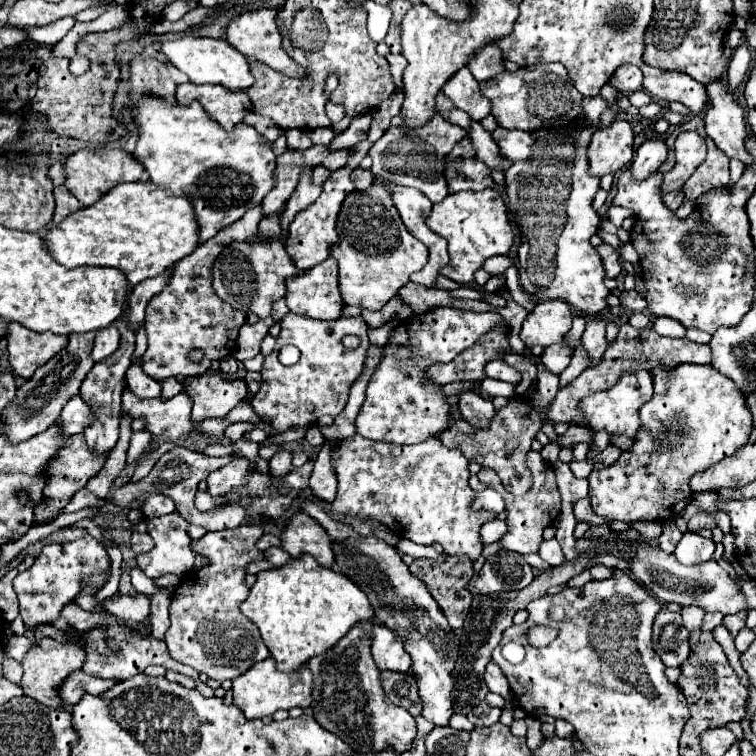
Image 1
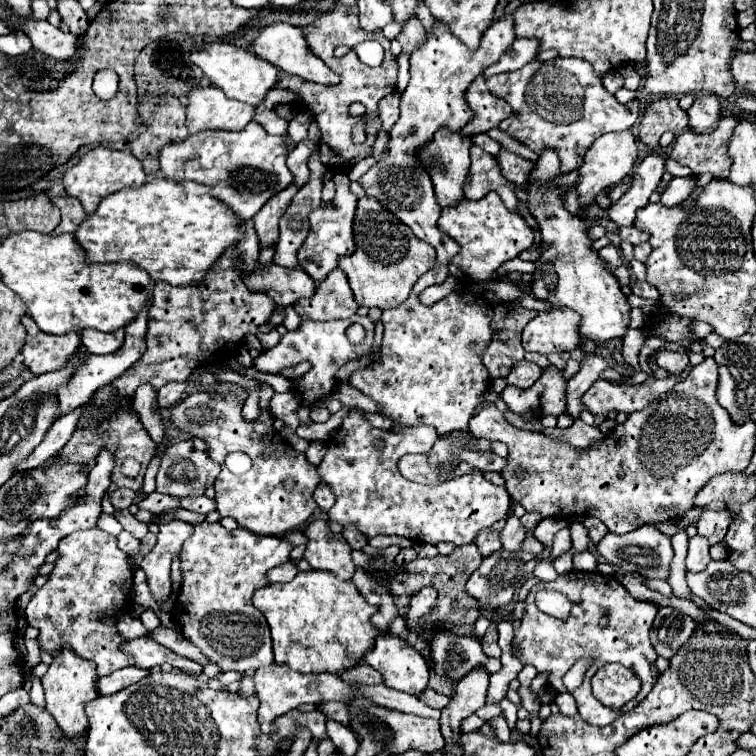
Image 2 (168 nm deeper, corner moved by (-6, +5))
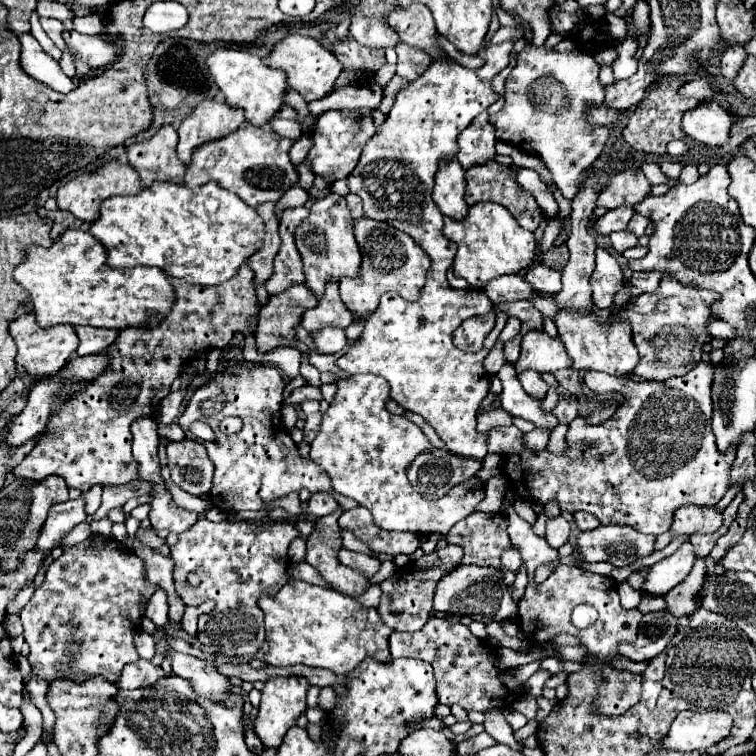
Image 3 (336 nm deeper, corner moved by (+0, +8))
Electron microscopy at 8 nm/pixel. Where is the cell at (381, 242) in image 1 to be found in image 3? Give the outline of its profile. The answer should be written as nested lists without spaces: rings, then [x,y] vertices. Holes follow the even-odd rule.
[[[360,218],[354,224],[356,242],[362,252],[362,266],[358,278],[340,278],[340,296],[346,308],[354,314],[354,318],[370,318],[378,308],[378,302],[384,292],[392,290],[400,294],[408,302],[416,302],[420,298],[420,290],[426,284],[426,272],[430,268],[428,254],[418,248],[418,244],[404,232],[384,224],[374,222],[370,218]]]

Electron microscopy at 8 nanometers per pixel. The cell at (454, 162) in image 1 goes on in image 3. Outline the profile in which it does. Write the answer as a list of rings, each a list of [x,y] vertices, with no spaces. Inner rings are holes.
[[[486,162],[482,166],[474,166],[470,170],[466,170],[466,202],[470,206],[478,204],[478,202],[496,202],[496,204],[502,204],[516,220],[520,226],[524,226],[526,230],[534,232],[540,222],[544,220],[544,214],[540,210],[540,206],[534,202],[534,198],[530,194],[526,194],[518,182],[514,182],[514,166],[504,166],[504,164],[498,164],[498,162]]]

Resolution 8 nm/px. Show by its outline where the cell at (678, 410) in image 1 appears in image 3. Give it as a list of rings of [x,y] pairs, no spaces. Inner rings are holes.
[[[700,362],[696,364],[688,374],[680,376],[680,378],[670,378],[666,382],[634,382],[634,380],[628,380],[628,378],[616,378],[616,376],[608,376],[608,374],[602,374],[602,372],[590,372],[584,376],[584,382],[586,386],[596,393],[609,393],[618,392],[624,396],[624,402],[618,406],[616,414],[602,422],[602,424],[588,424],[584,418],[576,418],[574,422],[570,422],[570,430],[568,430],[568,436],[566,436],[566,442],[568,442],[568,448],[564,454],[556,456],[548,450],[542,450],[542,452],[534,452],[530,448],[526,448],[522,444],[522,432],[516,428],[516,426],[500,426],[500,428],[492,428],[488,430],[488,450],[490,452],[498,452],[504,456],[504,468],[506,468],[506,474],[508,474],[508,482],[510,486],[514,488],[514,492],[520,496],[520,498],[526,498],[526,500],[532,500],[532,502],[540,502],[540,504],[546,504],[548,500],[556,498],[558,504],[560,504],[560,510],[566,510],[566,512],[590,512],[594,514],[602,524],[620,524],[620,526],[632,526],[636,530],[640,530],[642,534],[662,534],[666,530],[670,530],[672,526],[672,518],[674,518],[674,512],[686,504],[696,504],[696,506],[716,506],[718,500],[726,494],[728,490],[728,478],[730,478],[730,468],[732,468],[732,462],[734,462],[734,454],[736,450],[730,448],[726,454],[720,454],[716,450],[716,442],[714,442],[714,432],[712,432],[712,396],[710,396],[710,386],[712,386],[712,376],[714,376],[714,366],[708,364],[708,362]]]

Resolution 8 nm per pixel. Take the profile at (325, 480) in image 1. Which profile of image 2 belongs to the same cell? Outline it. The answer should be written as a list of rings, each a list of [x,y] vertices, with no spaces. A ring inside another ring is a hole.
[[[320,483],[318,489],[314,491],[314,501],[318,503],[318,507],[322,507],[326,511],[334,505],[334,499],[336,499],[336,495],[332,493],[330,485],[326,485],[326,483]]]

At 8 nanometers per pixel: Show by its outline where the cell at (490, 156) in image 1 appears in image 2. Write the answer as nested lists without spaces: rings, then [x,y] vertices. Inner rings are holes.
[[[500,149],[500,153],[496,155],[496,161],[498,161],[500,169],[502,169],[502,175],[504,175],[508,181],[512,181],[512,183],[516,183],[516,185],[520,185],[520,187],[526,187],[528,173],[530,173],[530,169],[534,167],[532,161],[522,159],[520,155],[510,153],[510,151],[506,151],[506,149]]]

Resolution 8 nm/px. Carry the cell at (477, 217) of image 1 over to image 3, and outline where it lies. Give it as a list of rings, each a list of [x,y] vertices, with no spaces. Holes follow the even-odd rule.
[[[480,202],[470,206],[462,222],[444,218],[444,236],[458,244],[454,258],[454,274],[464,278],[470,288],[484,288],[492,278],[502,274],[520,274],[530,268],[536,258],[534,234],[524,230],[516,218],[496,202]]]

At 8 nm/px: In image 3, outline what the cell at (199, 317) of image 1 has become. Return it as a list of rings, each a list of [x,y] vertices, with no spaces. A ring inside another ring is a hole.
[[[242,264],[238,274],[230,278],[230,282],[218,284],[218,286],[192,286],[182,280],[172,280],[176,290],[176,304],[172,312],[166,316],[166,320],[150,330],[138,328],[138,330],[122,330],[116,338],[116,342],[106,348],[104,352],[110,356],[110,362],[106,370],[92,382],[86,382],[84,388],[80,388],[76,394],[70,396],[70,400],[64,400],[56,412],[52,412],[50,422],[46,426],[46,432],[38,438],[32,452],[20,462],[18,468],[12,470],[16,478],[22,478],[26,482],[40,482],[48,476],[62,476],[68,484],[68,488],[78,488],[80,492],[90,490],[92,486],[114,486],[114,484],[128,484],[138,478],[138,464],[132,458],[132,434],[130,424],[146,414],[156,416],[160,402],[170,394],[170,384],[180,374],[180,368],[202,354],[208,354],[208,350],[224,348],[230,344],[234,330],[242,332],[246,338],[244,346],[244,358],[254,364],[266,364],[270,362],[278,370],[282,370],[286,376],[294,378],[298,376],[300,366],[300,350],[296,348],[278,348],[268,354],[258,354],[254,336],[248,332],[248,320],[258,312],[258,302],[254,294],[254,272],[248,264]]]

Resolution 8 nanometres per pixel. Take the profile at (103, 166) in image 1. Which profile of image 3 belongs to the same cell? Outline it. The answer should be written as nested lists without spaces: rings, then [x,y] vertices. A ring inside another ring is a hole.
[[[108,162],[104,166],[100,166],[96,172],[92,174],[80,174],[76,178],[72,178],[68,184],[64,184],[58,194],[58,206],[60,210],[68,210],[72,212],[76,218],[80,218],[86,224],[92,224],[98,214],[100,214],[100,206],[106,198],[110,196],[118,196],[118,194],[138,194],[142,190],[142,182],[138,178],[138,172],[122,162]]]

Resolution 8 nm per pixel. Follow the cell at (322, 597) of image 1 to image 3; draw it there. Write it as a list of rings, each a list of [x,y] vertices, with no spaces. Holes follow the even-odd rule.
[[[290,578],[276,596],[262,596],[258,606],[264,612],[264,626],[266,626],[266,640],[258,650],[256,658],[270,664],[270,666],[294,666],[306,664],[314,668],[326,668],[334,674],[348,674],[354,670],[366,656],[378,662],[390,662],[390,648],[388,638],[392,630],[382,622],[380,614],[374,608],[364,608],[358,600],[344,596],[336,590],[322,588],[316,584],[308,584],[304,580]]]

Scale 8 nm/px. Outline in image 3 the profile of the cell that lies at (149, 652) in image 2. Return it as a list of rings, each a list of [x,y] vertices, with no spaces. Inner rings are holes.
[[[168,652],[166,656],[172,660],[172,672],[188,680],[192,690],[202,694],[204,698],[222,702],[232,694],[230,680],[224,674],[220,674],[210,662],[204,662],[180,652]]]

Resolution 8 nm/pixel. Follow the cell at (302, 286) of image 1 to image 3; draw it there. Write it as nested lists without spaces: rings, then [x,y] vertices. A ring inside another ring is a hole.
[[[328,282],[326,292],[316,308],[310,308],[302,316],[302,328],[308,330],[308,334],[314,334],[314,330],[320,330],[322,326],[342,326],[346,328],[354,320],[354,314],[344,306],[338,292],[338,282]]]

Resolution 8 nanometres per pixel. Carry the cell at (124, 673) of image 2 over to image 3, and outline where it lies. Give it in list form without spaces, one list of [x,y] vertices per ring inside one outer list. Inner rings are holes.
[[[138,660],[134,664],[128,664],[118,680],[120,690],[134,690],[134,688],[146,688],[152,686],[156,680],[170,676],[162,670],[162,666],[152,664],[152,660]]]

